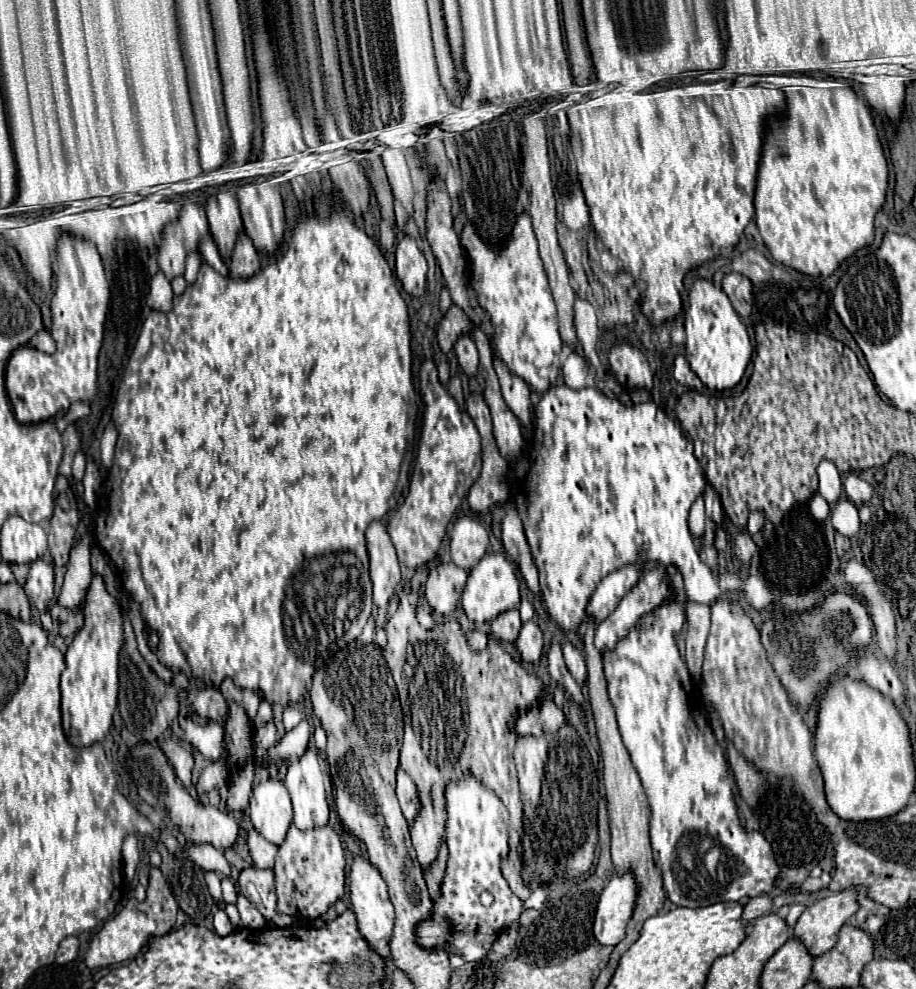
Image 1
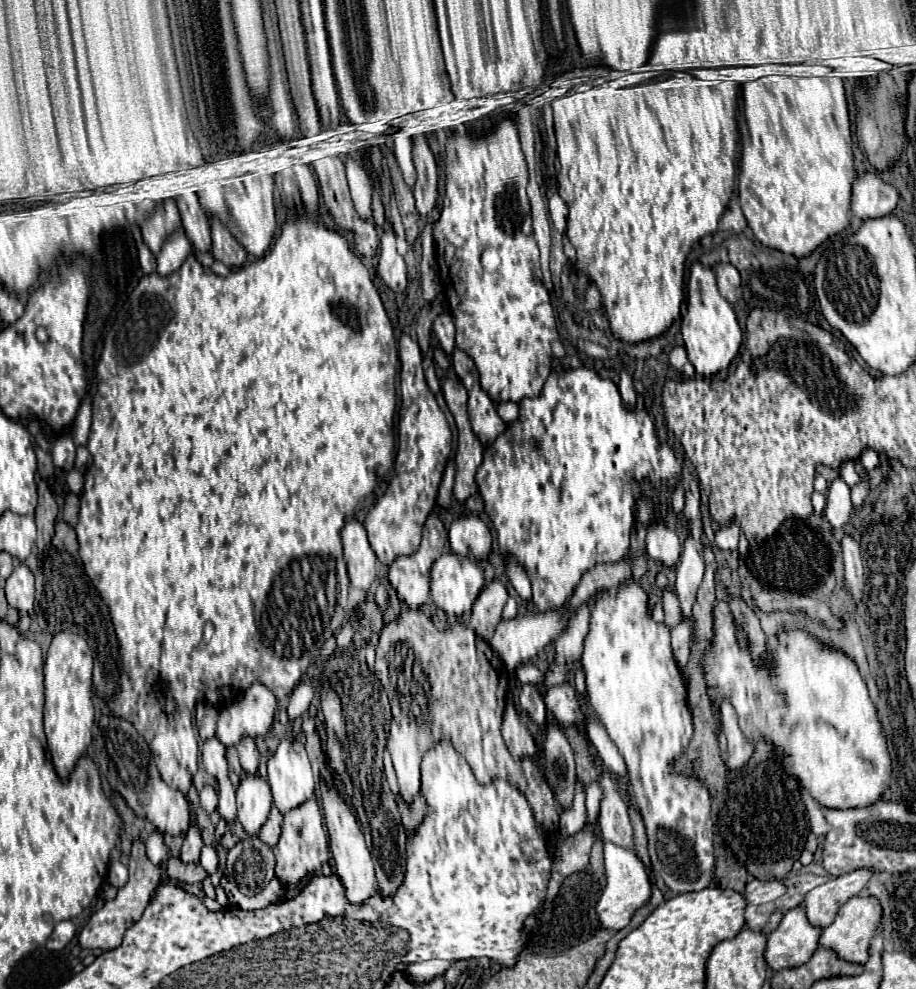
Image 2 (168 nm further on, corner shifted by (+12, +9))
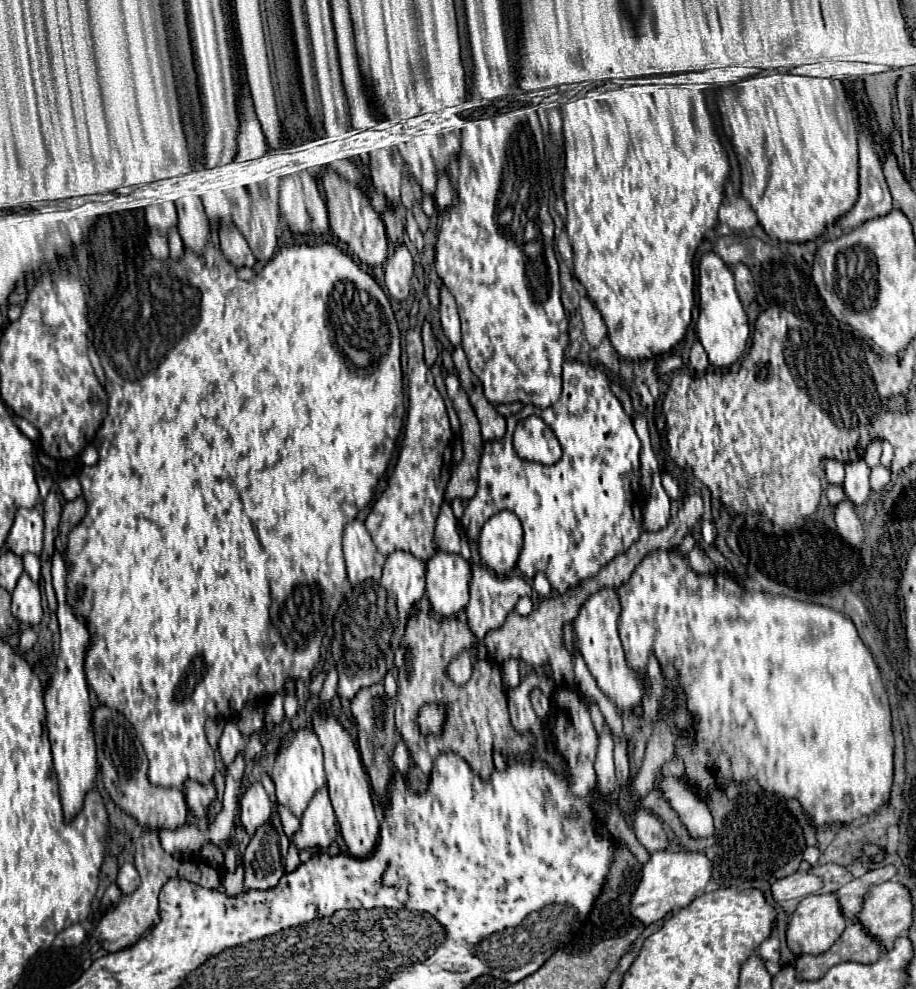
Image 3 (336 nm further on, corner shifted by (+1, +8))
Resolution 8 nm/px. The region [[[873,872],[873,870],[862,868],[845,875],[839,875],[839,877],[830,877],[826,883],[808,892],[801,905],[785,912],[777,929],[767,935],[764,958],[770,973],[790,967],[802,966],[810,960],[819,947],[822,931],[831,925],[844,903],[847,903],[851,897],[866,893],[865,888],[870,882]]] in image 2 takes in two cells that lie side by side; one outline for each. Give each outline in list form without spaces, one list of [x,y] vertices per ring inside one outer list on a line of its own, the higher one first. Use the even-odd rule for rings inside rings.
[[[862,868],[839,877],[830,877],[826,883],[808,892],[801,903],[806,909],[808,921],[823,930],[829,927],[844,903],[851,897],[866,893],[865,888],[873,872]]]
[[[802,904],[785,912],[777,929],[767,935],[764,958],[770,973],[804,965],[818,949],[822,931],[808,921]]]

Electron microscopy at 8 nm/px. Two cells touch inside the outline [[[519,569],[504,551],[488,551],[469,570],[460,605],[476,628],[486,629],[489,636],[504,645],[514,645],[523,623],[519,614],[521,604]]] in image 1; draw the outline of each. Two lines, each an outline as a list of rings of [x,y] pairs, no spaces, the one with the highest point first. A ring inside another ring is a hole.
[[[488,551],[478,564],[469,570],[463,588],[460,605],[476,628],[486,629],[491,622],[510,609],[519,609],[521,604],[519,569],[504,551]]]
[[[510,609],[494,619],[488,626],[487,632],[489,636],[504,645],[508,645],[506,642],[514,645],[522,626],[519,609]]]

